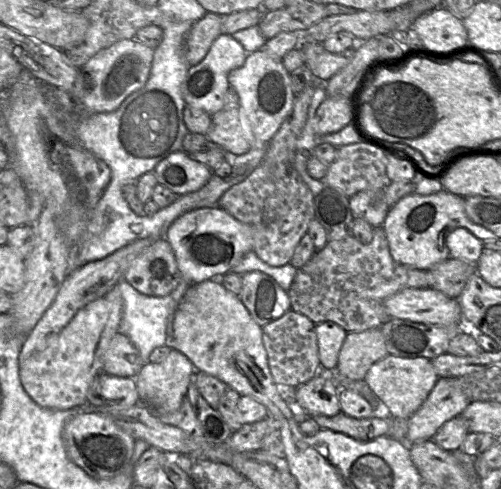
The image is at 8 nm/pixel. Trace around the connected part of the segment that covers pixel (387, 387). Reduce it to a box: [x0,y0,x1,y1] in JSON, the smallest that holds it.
[364,354,438,419]

